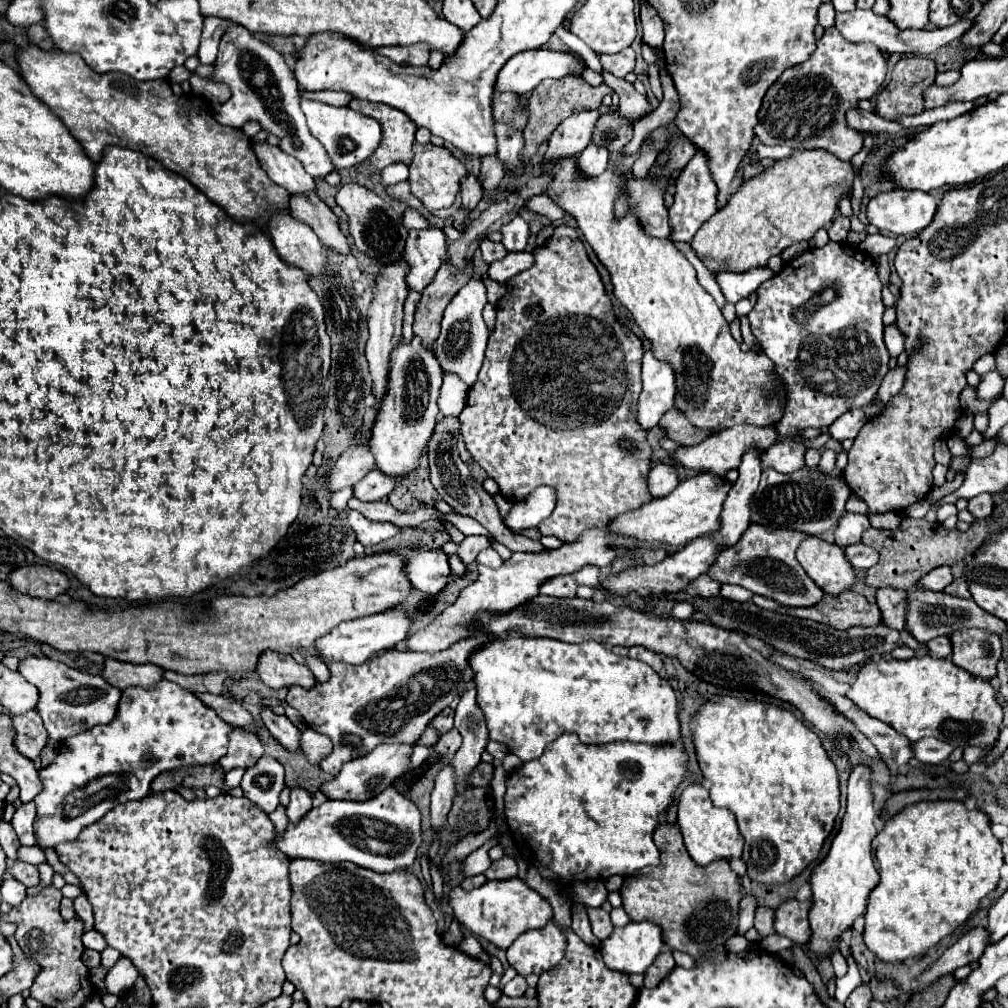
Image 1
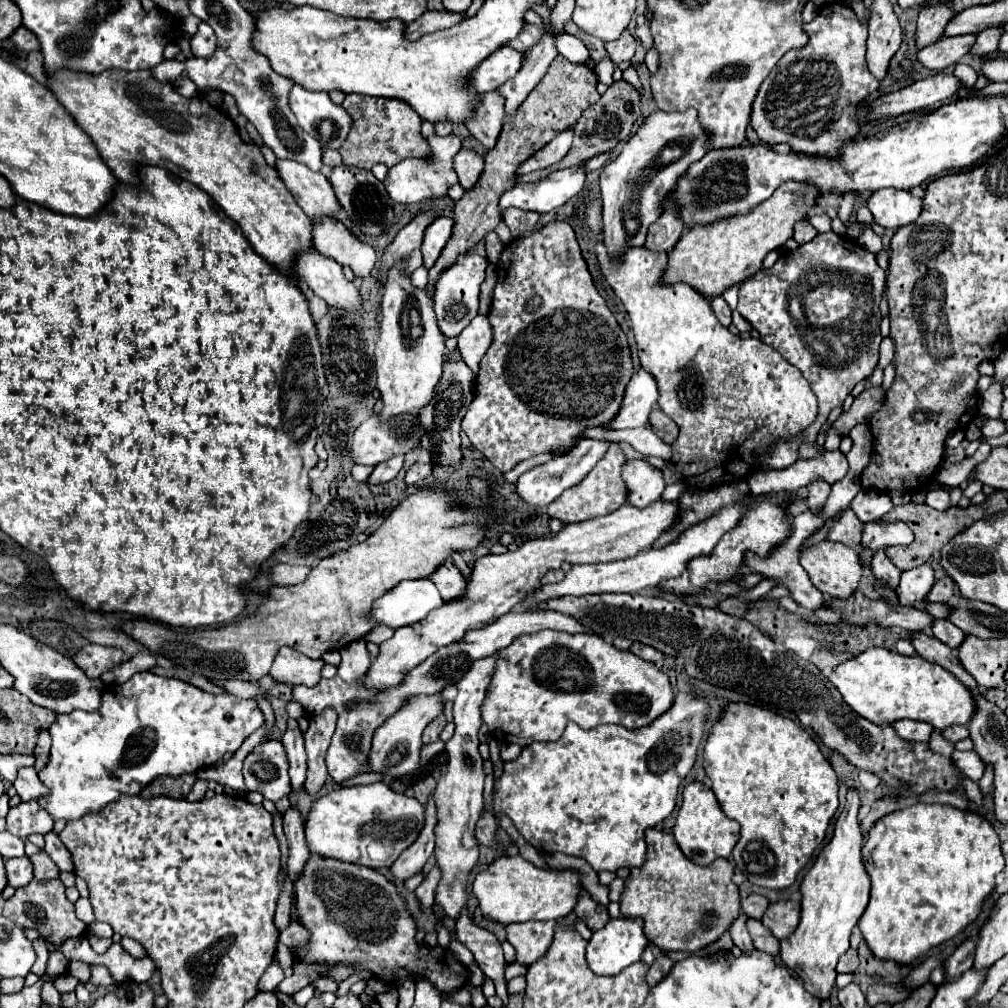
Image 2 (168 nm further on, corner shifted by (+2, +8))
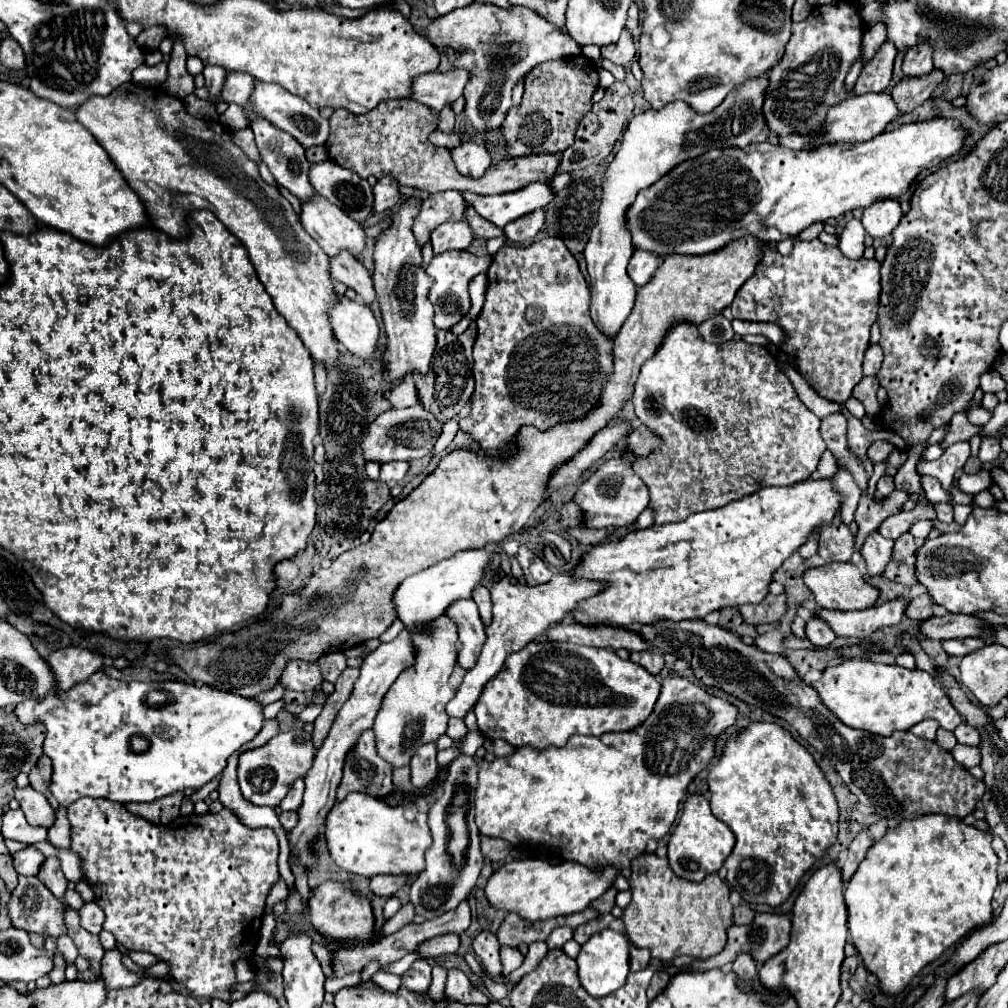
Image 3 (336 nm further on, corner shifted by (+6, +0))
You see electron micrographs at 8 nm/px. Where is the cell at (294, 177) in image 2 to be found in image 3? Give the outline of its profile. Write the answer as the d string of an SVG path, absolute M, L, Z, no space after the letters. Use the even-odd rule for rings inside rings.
M322 196L302 204L300 222L330 258L338 256L342 250L348 250L354 258L358 258L366 246L362 224L352 220L336 208L336 204L324 200Z

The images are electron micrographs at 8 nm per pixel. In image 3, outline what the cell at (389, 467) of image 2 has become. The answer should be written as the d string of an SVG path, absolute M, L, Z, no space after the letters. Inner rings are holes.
M388 462L388 464L382 464L380 480L388 482L390 486L394 486L394 484L398 484L406 476L408 468L410 468L408 462Z

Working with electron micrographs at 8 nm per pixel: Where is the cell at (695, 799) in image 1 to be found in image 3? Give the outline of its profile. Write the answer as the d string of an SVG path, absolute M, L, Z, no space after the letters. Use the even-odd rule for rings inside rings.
M690 796L684 802L684 812L670 836L668 842L668 862L676 876L692 882L704 880L708 874L714 874L722 868L724 860L730 856L734 848L734 834L732 830L720 822L712 812L710 804L704 796Z

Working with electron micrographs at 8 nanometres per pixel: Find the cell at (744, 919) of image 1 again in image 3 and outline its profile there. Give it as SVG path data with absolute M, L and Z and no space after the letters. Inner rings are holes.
M740 954L740 956L734 960L732 968L734 968L738 980L742 980L742 982L752 980L752 978L758 974L758 966L756 966L756 962L754 962L748 954Z

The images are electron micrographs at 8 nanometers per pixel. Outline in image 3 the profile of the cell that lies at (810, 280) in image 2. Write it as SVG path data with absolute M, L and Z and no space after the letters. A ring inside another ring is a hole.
M796 240L788 256L764 244L760 264L732 302L732 314L738 320L780 324L788 334L782 350L794 358L796 370L820 396L842 404L864 378L862 360L870 326L878 316L878 298L880 262L876 258L850 260L838 246Z

